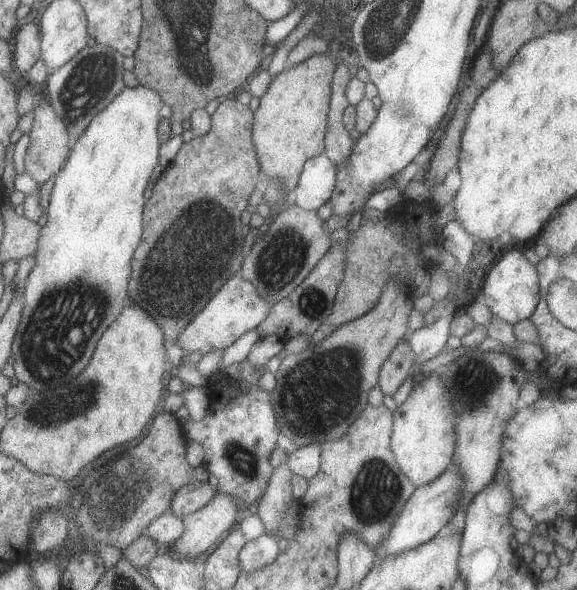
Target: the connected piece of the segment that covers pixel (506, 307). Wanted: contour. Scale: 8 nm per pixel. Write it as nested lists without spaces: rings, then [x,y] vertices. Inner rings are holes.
[[[513,244],[504,253],[494,258],[494,265],[484,281],[485,304],[493,315],[514,325],[528,319],[540,299],[540,280],[536,266],[532,265],[520,245]]]

